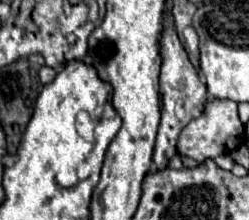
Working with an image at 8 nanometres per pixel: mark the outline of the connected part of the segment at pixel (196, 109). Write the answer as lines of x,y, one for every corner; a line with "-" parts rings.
169,17
169,25
163,31
161,37
161,125
159,125
159,133
157,133
157,143
155,143
155,153
153,153
153,163
157,169
165,169
169,159
177,153
175,145
177,145
177,137
181,133
181,129
197,119
203,111
205,111
205,103
207,103
207,87
205,83
201,83
195,67
189,63
189,57
175,33
173,27
173,19

